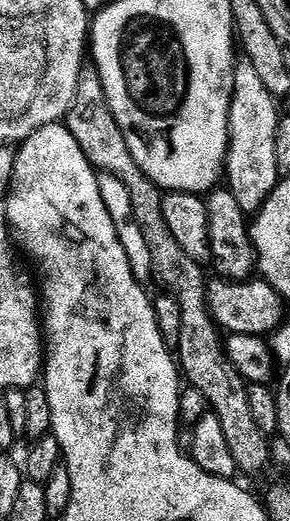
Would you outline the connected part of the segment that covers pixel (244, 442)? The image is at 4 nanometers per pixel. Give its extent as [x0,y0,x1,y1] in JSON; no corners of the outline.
[65,71,271,476]

